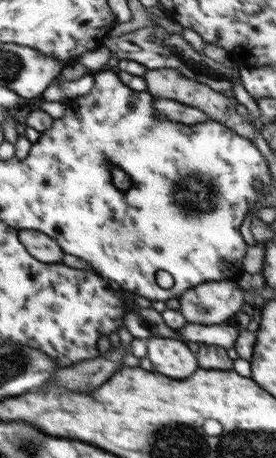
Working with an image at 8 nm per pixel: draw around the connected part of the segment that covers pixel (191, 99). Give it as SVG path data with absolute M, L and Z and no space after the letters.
M148 70L144 72L142 78L145 80L147 91L152 92L152 96L156 98L168 98L168 100L174 100L181 105L198 109L204 114L208 115L208 118L226 125L231 132L234 132L237 136L244 139L252 140L254 138L255 129L248 121L244 121L240 115L234 112L230 100L226 98L226 94L218 94L215 89L210 88L208 85L200 84L198 80L192 80L191 77L182 76L178 70Z

